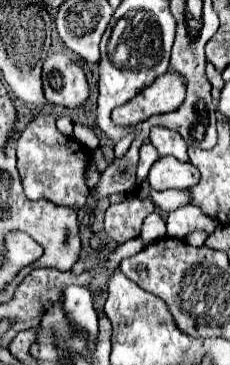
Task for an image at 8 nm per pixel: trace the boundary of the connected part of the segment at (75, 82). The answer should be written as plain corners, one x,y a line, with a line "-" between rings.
56,53
46,59
42,83
46,99
66,109
78,109
90,95
82,67
72,63
64,53

